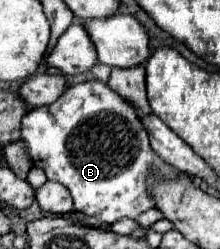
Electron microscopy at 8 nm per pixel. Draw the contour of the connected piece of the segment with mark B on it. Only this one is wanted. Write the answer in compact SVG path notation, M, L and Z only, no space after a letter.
M98 80L74 84L54 104L32 108L22 118L22 142L26 142L34 166L42 168L48 180L56 180L70 190L74 198L74 208L86 216L102 220L104 224L114 224L122 218L136 220L142 212L156 206L146 184L150 172L154 172L158 180L174 180L182 174L172 164L166 164L150 148L146 128L142 128L142 122L138 120L134 108L124 98L120 98L108 84Z

